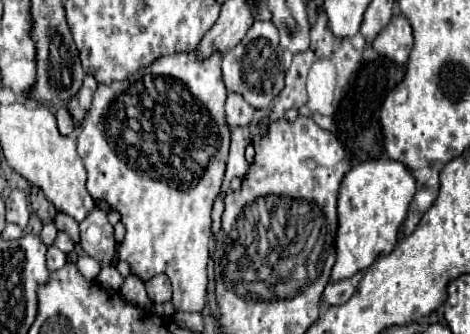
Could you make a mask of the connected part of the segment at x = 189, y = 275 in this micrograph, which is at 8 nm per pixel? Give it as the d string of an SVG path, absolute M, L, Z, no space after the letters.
M173 53L173 55L165 55L161 57L157 63L151 63L149 67L143 67L141 71L129 75L123 81L113 81L111 85L99 85L95 95L93 95L93 105L89 109L89 115L85 119L83 131L79 135L77 141L77 151L81 155L81 159L87 165L87 191L95 201L107 201L111 205L111 209L119 211L121 215L121 223L125 225L127 233L123 243L119 245L119 259L129 263L131 267L131 275L139 277L141 281L151 279L157 273L165 273L169 275L171 283L173 283L173 305L175 309L181 311L203 311L205 303L207 303L207 261L209 261L209 237L211 237L211 207L213 201L219 193L221 181L223 181L223 173L225 173L225 163L227 163L227 155L229 155L229 127L225 123L225 99L227 99L227 91L225 85L221 83L221 55L211 55L209 59L199 61L195 57L195 53Z

